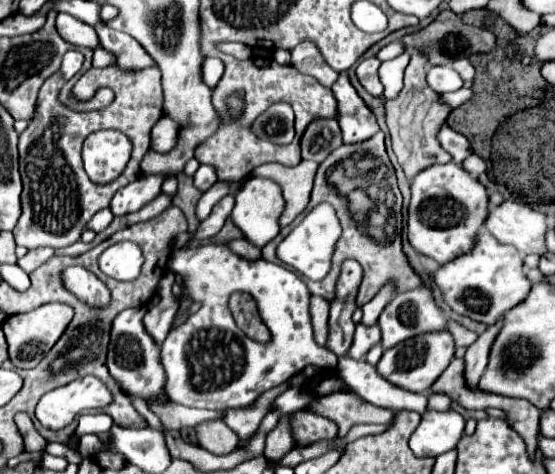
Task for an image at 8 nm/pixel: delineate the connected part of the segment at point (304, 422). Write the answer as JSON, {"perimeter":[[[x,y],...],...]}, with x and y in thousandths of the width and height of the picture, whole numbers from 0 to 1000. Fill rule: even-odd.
{"perimeter":[[[535,869],[532,873],[532,924],[535,937],[560,937],[582,924],[600,924],[607,916],[604,895],[593,886],[575,882],[560,869]]]}

